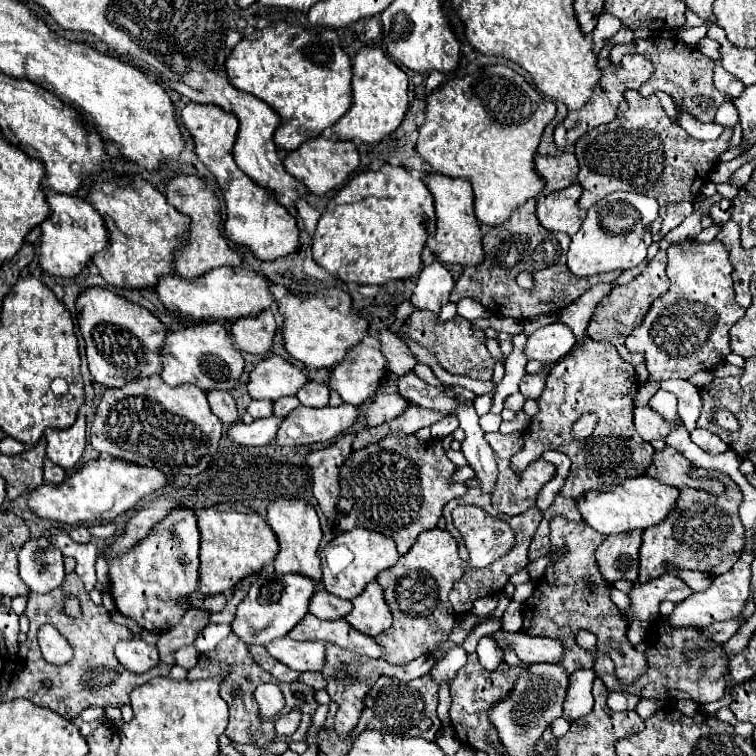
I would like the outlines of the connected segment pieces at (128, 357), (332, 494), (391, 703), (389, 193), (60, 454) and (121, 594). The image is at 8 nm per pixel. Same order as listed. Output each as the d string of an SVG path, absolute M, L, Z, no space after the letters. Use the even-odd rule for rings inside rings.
M99 286L85 288L75 300L75 308L77 324L85 340L89 372L95 382L109 388L121 388L137 378L161 372L159 350L167 328L147 308Z
M355 432L341 436L327 448L315 450L307 454L307 466L313 476L313 496L317 498L323 514L329 524L335 520L335 504L339 500L339 468L345 458L351 454L351 442L355 440Z
M381 676L365 696L365 708L355 732L379 730L393 736L419 736L425 740L435 740L441 722L437 718L437 684L431 682L431 676L421 676L411 682L393 680Z
M383 164L377 172L365 170L355 174L327 204L313 234L313 260L343 282L385 284L389 280L411 278L421 268L421 250L425 240L435 232L433 196L427 186L401 166Z
M77 414L77 422L67 430L47 428L47 458L53 460L53 464L61 468L73 468L87 444L87 432L85 432L85 416Z
M175 508L141 544L125 556L107 556L109 590L117 610L133 618L143 630L163 634L179 624L191 608L189 596L199 586L199 528L193 508Z

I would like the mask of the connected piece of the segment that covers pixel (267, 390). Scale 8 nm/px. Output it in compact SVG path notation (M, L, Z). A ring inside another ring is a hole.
M269 356L253 368L249 380L245 382L245 392L255 400L275 402L283 396L297 394L297 390L305 382L307 376L299 368L295 368L281 356Z

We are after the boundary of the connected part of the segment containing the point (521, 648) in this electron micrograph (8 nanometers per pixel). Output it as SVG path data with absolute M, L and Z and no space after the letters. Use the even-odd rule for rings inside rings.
M499 628L491 638L501 646L513 650L525 664L533 662L553 662L557 664L563 654L563 644L555 638L535 638L525 632L507 632Z

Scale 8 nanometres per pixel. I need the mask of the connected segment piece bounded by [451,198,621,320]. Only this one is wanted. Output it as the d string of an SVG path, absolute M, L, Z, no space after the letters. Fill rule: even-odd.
M533 198L527 200L503 224L485 230L483 234L485 260L479 266L467 266L463 270L451 292L451 302L459 302L461 298L469 296L481 302L495 316L531 320L539 314L553 314L553 312L559 314L565 306L569 306L573 300L585 294L591 286L619 278L621 272L609 272L589 278L573 276L565 264L565 252L571 238L567 234L545 230L537 220L535 204L537 202ZM523 270L533 276L531 290L523 290L515 280L517 274Z

